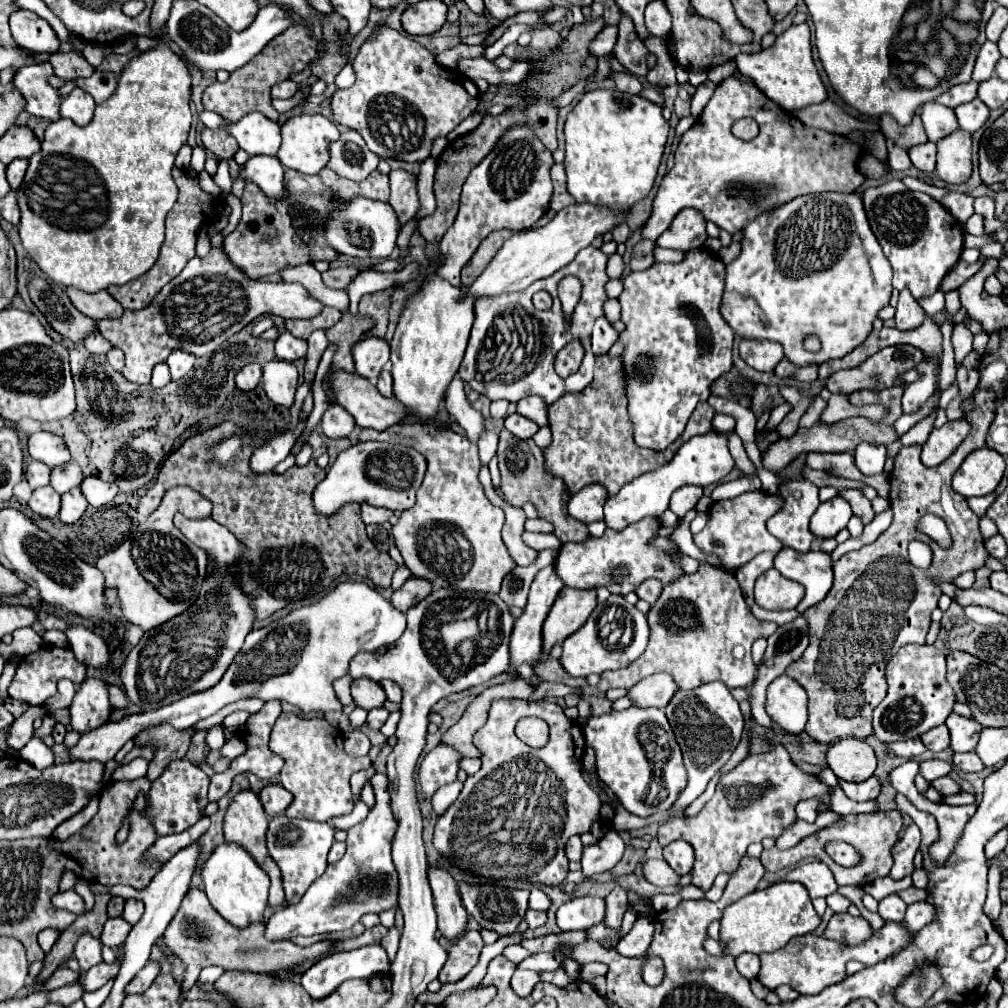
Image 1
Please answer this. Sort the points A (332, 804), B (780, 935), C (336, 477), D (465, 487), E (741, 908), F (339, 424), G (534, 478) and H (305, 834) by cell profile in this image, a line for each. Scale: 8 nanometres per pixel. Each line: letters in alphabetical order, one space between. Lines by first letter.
A
B E
C
D
F
G
H

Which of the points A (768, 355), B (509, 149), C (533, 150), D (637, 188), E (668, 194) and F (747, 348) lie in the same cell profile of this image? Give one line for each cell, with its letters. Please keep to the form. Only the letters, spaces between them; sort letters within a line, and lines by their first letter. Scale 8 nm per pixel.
A F
B C
D
E

